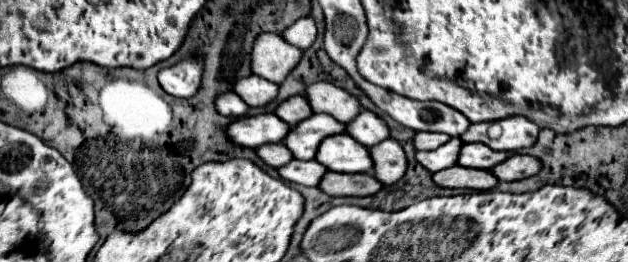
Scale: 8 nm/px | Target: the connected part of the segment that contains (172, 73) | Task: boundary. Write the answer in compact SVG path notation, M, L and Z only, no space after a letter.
M189 56L179 60L171 68L163 68L159 72L159 84L167 94L175 98L191 98L201 86L201 76L203 76L203 58Z

